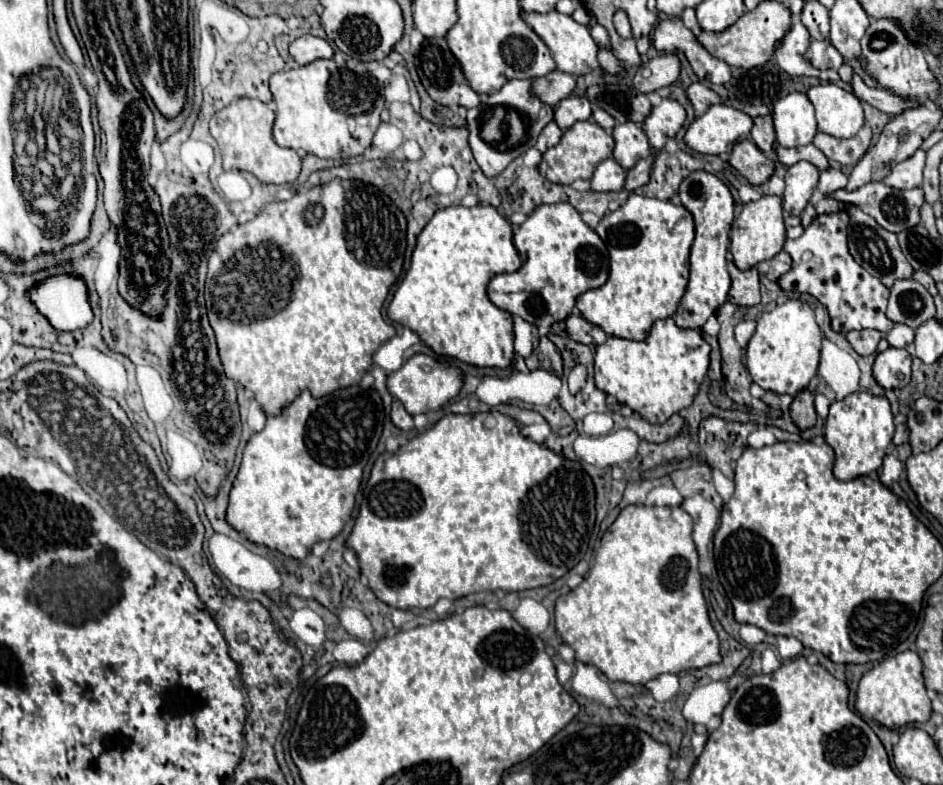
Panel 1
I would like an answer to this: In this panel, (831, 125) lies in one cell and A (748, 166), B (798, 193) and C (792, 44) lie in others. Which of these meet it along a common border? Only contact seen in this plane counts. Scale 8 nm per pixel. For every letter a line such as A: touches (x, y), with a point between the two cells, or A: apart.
A: apart
B: apart
C: touches (830, 82)

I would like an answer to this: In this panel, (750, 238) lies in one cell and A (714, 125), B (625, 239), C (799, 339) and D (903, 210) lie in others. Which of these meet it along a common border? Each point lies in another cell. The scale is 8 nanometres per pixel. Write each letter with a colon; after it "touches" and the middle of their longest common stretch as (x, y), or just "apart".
A: apart
B: apart
C: apart
D: apart

